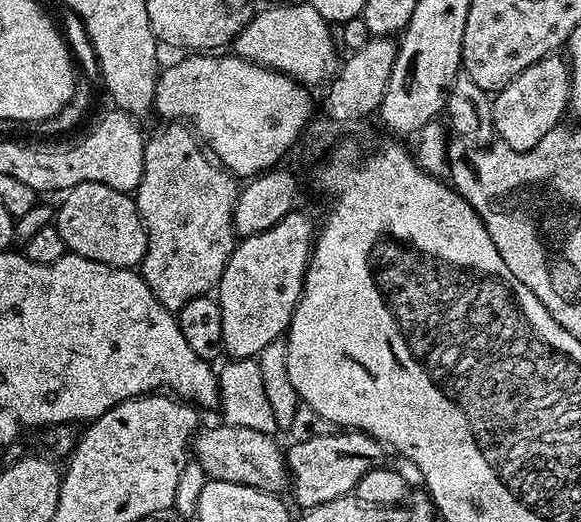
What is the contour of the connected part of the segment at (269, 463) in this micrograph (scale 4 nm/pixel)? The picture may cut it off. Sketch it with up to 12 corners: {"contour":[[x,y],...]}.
{"contour":[[207,427],[193,455],[208,479],[279,493],[284,448],[254,429]]}

